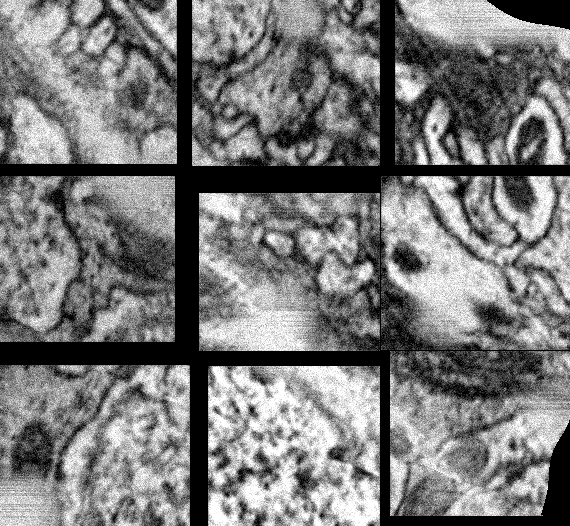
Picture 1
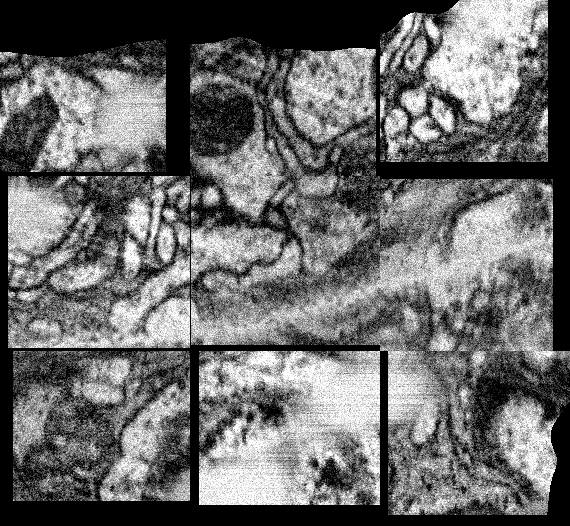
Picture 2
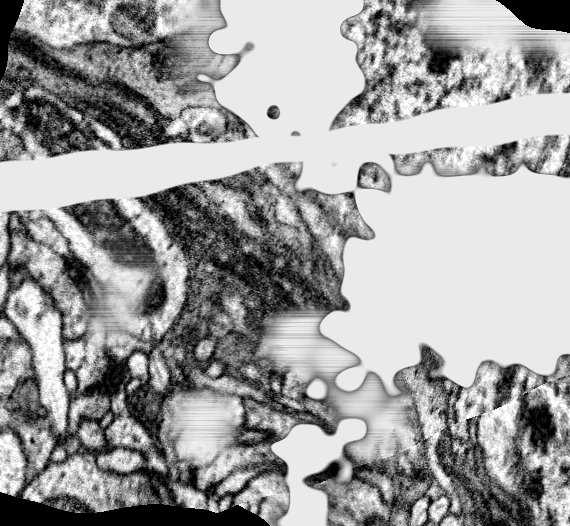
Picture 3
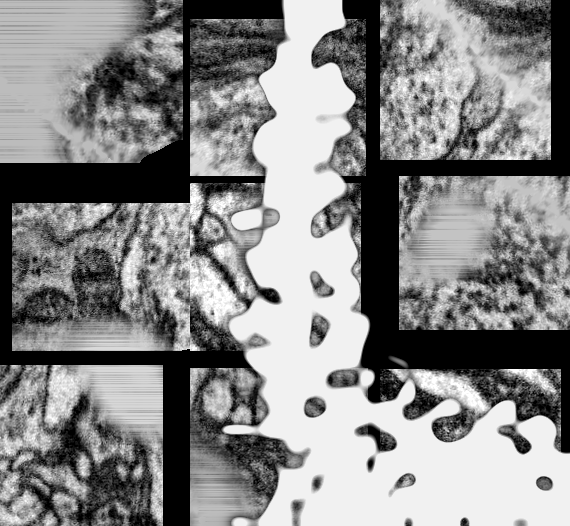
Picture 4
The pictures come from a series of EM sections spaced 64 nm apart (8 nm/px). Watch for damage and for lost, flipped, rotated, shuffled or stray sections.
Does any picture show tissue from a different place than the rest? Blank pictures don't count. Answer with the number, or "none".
none

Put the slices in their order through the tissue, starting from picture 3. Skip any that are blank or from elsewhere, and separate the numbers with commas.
3, 4, 1, 2

